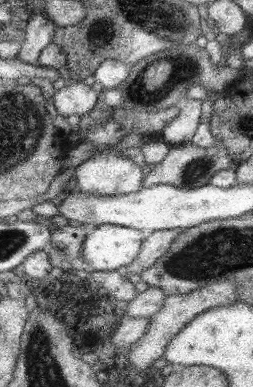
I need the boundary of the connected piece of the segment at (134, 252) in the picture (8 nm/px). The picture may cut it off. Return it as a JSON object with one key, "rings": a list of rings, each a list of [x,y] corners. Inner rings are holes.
{"rings":[[[99,225],[92,234],[89,234],[85,242],[83,258],[87,259],[96,271],[122,271],[126,266],[139,259],[146,240],[143,236],[143,230],[123,227],[122,225]]]}

